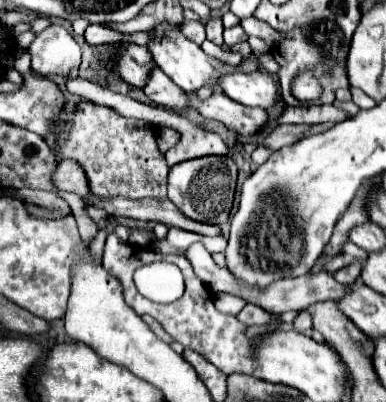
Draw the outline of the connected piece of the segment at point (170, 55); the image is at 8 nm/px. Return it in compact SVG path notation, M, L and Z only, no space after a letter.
M168 22L158 24L154 32L156 32L156 38L154 38L154 42L148 46L150 52L152 52L152 56L154 56L154 62L156 62L156 66L158 66L174 84L178 84L184 92L196 92L196 90L200 90L202 86L212 86L212 90L220 90L220 78L224 78L224 74L232 74L232 72L236 72L236 70L246 70L246 72L250 72L250 70L258 70L258 68L260 68L258 62L252 60L252 58L242 60L238 66L230 66L230 64L220 62L220 60L216 60L216 58L212 58L212 56L206 56L198 44L186 40L186 38L180 34L180 28L178 28L176 24L168 24Z

